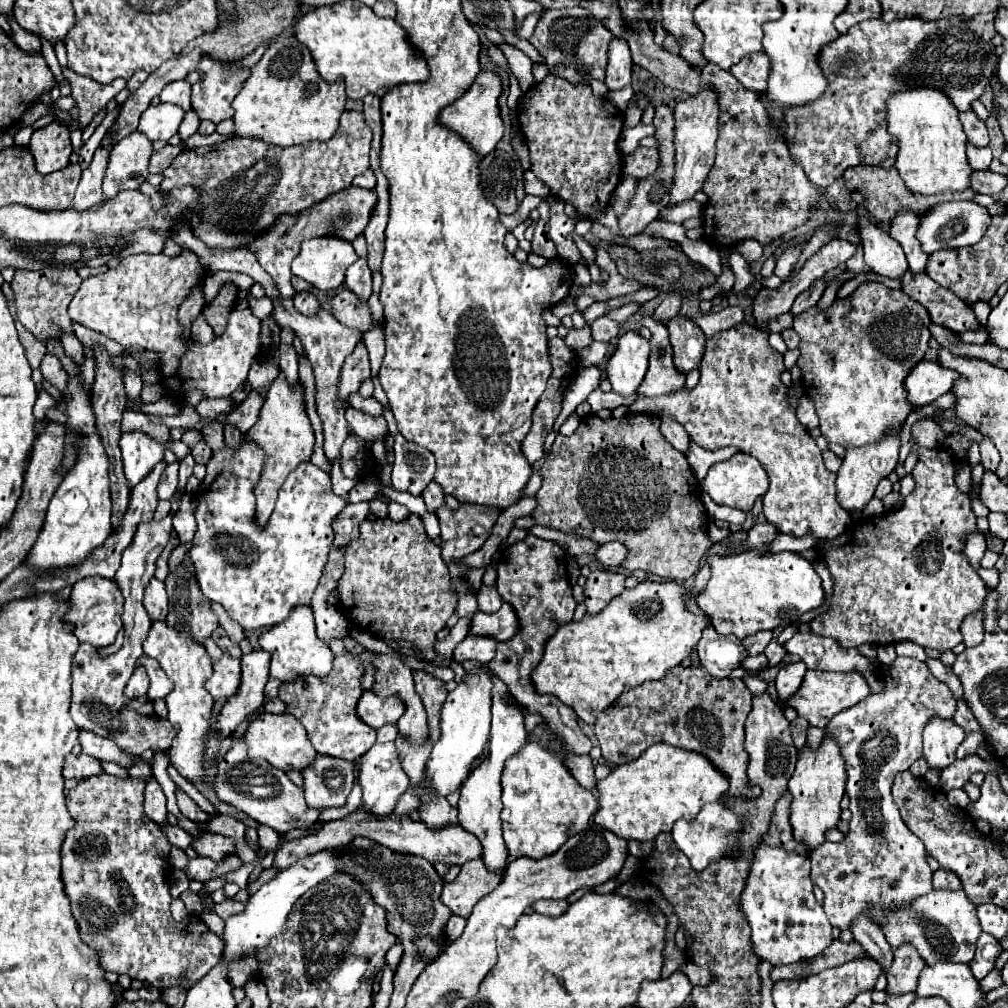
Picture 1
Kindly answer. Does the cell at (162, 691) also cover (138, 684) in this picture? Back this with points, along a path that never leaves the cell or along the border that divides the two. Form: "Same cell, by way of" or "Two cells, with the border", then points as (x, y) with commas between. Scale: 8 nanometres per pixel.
Two cells, with the border (136, 667), (145, 666), (145, 669), (147, 670), (149, 676), (149, 690), (147, 695)

